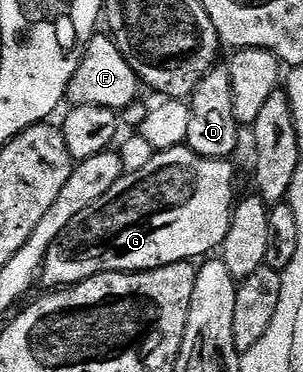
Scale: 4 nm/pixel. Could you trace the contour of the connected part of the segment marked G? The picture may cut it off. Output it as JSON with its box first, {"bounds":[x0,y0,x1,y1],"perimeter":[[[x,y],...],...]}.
{"bounds":[40,145,236,289],"perimeter":[[[185,145],[173,147],[167,151],[159,151],[151,154],[151,156],[151,159],[139,171],[134,171],[131,175],[130,172],[123,174],[122,179],[116,181],[116,185],[112,185],[112,189],[108,189],[108,193],[104,193],[104,197],[100,197],[97,201],[92,201],[92,205],[88,205],[88,209],[83,209],[80,213],[76,213],[76,217],[72,217],[72,221],[68,221],[68,229],[64,229],[64,233],[60,233],[60,237],[56,237],[56,241],[52,241],[52,249],[48,249],[40,276],[41,286],[46,286],[46,289],[71,287],[74,283],[79,283],[88,277],[99,275],[105,271],[151,271],[157,267],[167,267],[173,263],[198,261],[221,248],[224,237],[230,228],[230,218],[234,215],[236,202],[233,162],[224,159],[200,157],[195,151],[190,150]]]}

